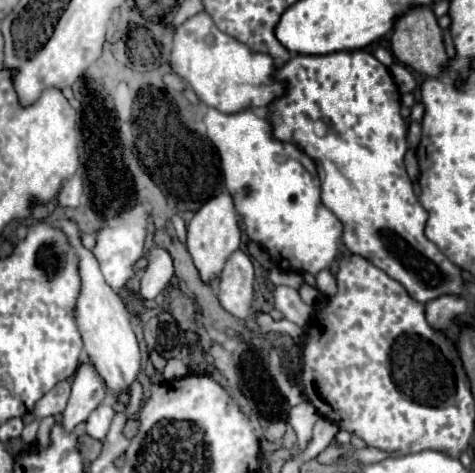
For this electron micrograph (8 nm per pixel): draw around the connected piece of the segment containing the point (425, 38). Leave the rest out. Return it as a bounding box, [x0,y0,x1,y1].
[392,5,448,77]

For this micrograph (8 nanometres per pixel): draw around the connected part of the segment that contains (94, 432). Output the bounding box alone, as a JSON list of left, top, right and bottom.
[86,401,116,443]

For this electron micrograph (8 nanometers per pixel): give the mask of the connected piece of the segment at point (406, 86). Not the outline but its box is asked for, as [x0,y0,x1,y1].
[390,63,416,93]

